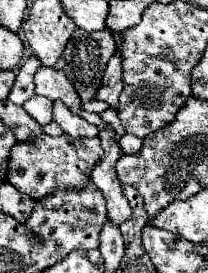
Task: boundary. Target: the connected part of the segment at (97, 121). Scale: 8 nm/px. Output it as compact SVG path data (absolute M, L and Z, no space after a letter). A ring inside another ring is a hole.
M41 67L35 73L35 93L49 97L51 101L63 101L73 113L83 115L89 123L97 125L99 129L103 129L103 119L97 113L87 113L81 105L81 99L75 91L75 87L71 85L71 81L67 79L67 75L63 71L55 71L53 67Z

